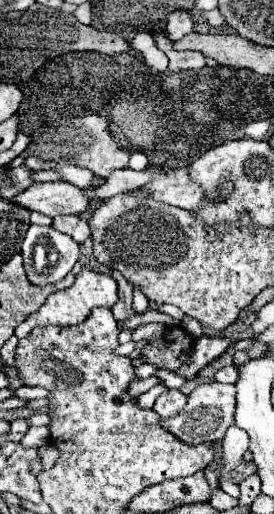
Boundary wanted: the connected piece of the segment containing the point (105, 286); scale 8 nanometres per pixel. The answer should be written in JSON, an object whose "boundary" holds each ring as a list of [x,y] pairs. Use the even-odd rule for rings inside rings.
{"boundary":[[[82,269],[80,275],[76,275],[76,281],[72,287],[64,289],[64,291],[56,291],[52,293],[44,305],[32,313],[22,325],[20,329],[16,329],[16,337],[26,337],[32,329],[36,329],[38,325],[56,325],[56,327],[72,327],[82,323],[94,307],[112,307],[118,301],[118,285],[110,275],[102,275],[102,273],[94,273],[88,269]]]}

